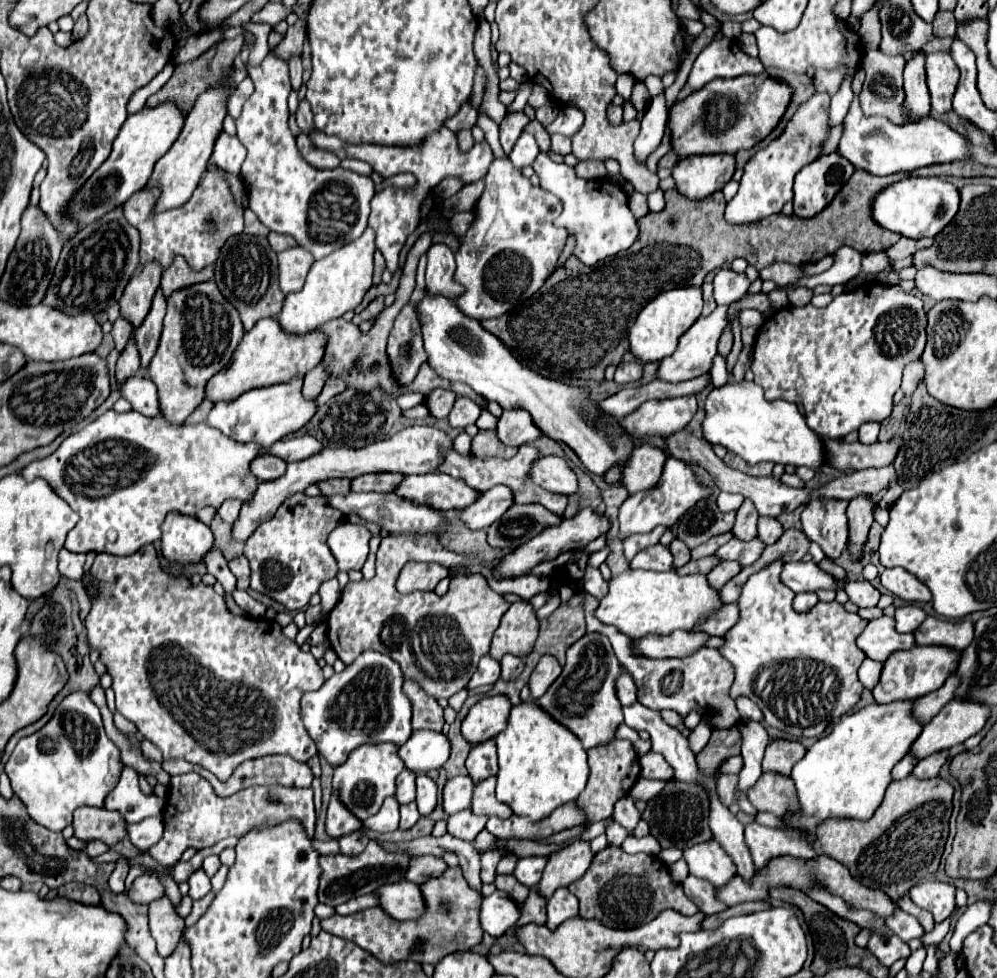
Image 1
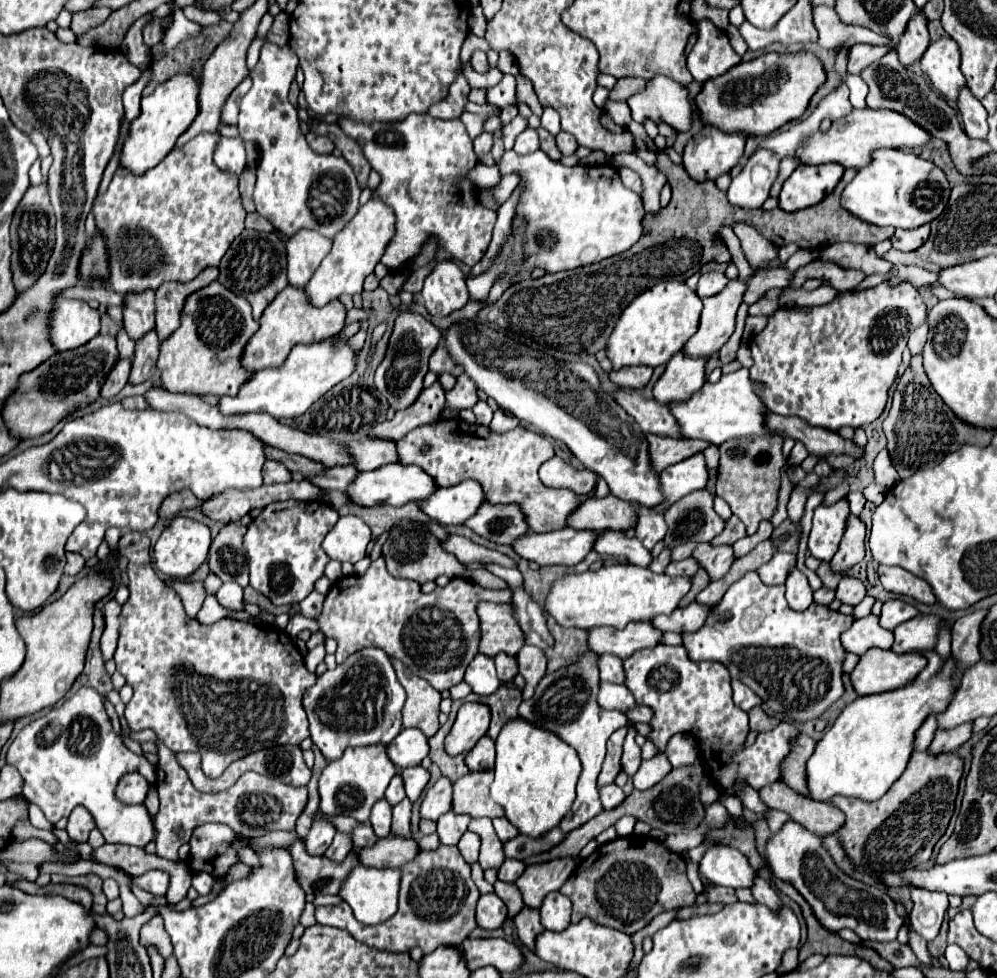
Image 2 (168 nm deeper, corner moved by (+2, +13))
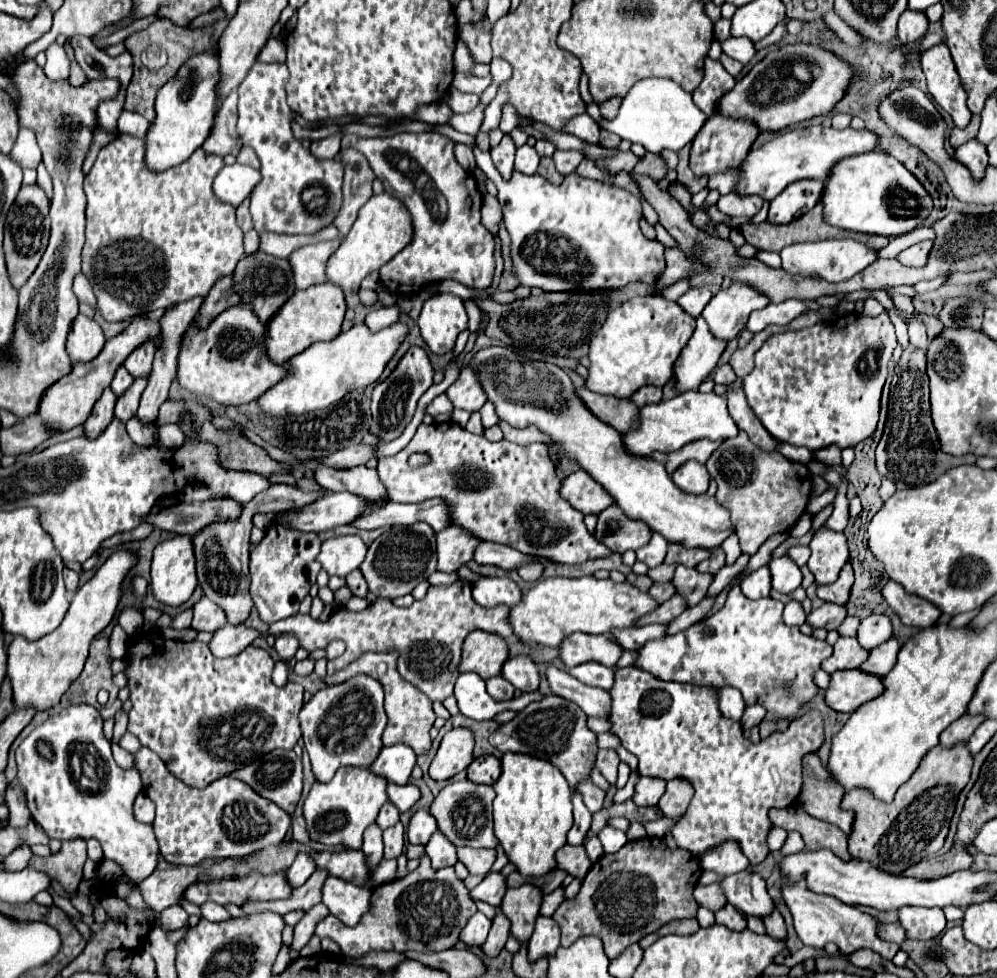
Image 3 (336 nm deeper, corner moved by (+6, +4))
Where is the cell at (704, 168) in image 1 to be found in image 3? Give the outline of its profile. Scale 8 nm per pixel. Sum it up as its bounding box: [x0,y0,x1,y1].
[690,115,760,175]

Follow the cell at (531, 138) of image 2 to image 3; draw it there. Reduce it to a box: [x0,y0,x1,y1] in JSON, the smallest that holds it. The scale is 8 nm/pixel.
[514,145,538,175]

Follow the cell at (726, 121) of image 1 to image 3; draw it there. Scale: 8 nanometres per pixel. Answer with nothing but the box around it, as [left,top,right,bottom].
[718,43,858,131]

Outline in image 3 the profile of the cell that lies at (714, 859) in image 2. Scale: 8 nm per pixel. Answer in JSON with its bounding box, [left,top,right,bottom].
[720,871,776,919]

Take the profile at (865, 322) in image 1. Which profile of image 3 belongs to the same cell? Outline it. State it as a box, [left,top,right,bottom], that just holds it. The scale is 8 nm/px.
[744,311,896,451]

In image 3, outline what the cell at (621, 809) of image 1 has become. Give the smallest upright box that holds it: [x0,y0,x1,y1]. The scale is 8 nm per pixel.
[576,779,604,813]

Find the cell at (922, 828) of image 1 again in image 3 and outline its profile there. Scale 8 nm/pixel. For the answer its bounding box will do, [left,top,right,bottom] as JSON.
[842,743,972,873]

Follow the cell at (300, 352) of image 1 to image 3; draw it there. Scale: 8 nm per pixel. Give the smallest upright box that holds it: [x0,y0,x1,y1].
[266,283,346,363]

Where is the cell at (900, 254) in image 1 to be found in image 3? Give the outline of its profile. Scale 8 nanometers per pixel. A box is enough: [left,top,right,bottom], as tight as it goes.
[896,241,932,267]

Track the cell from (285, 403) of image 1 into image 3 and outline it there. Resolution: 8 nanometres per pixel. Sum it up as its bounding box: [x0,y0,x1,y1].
[260,323,408,417]

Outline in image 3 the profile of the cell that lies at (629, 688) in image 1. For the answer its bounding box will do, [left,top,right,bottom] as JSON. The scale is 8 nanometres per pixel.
[570,661,614,691]

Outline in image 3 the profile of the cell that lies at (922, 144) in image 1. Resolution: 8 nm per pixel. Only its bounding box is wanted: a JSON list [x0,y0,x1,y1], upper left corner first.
[734,125,878,201]

